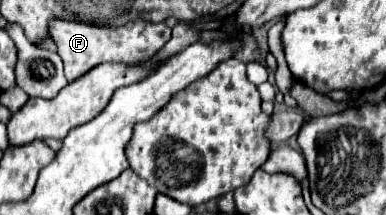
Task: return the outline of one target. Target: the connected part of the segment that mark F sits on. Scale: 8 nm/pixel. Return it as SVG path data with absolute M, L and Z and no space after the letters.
M132 19L124 27L106 27L90 25L80 21L50 21L48 37L56 45L56 53L64 61L64 73L68 81L82 77L86 71L100 63L128 63L136 65L156 55L160 47L170 41L170 29L166 25L156 25L144 19Z

